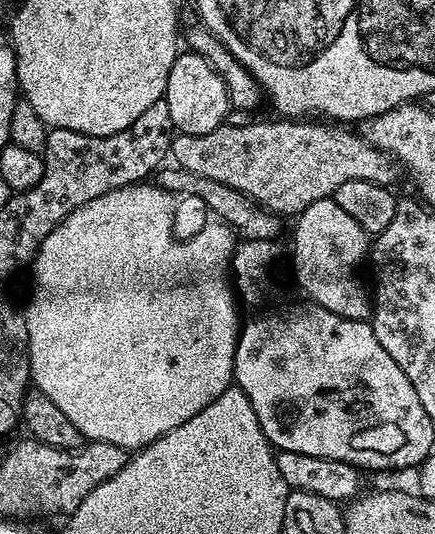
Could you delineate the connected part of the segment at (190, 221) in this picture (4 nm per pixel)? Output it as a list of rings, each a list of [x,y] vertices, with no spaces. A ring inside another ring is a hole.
[[[158,184],[122,186],[77,208],[64,222],[57,224],[49,236],[45,236],[41,248],[35,253],[35,261],[29,267],[31,295],[27,298],[27,306],[25,302],[23,319],[29,336],[31,382],[34,389],[49,396],[49,400],[53,400],[53,404],[57,404],[57,408],[61,408],[61,412],[65,412],[65,416],[77,424],[84,439],[117,444],[128,452],[138,452],[161,436],[173,432],[173,428],[185,424],[185,420],[193,420],[201,408],[209,408],[209,404],[213,404],[221,392],[230,390],[233,386],[233,360],[241,321],[239,322],[239,310],[235,307],[237,298],[229,285],[228,270],[236,245],[235,231],[207,207],[201,196],[169,192]]]

